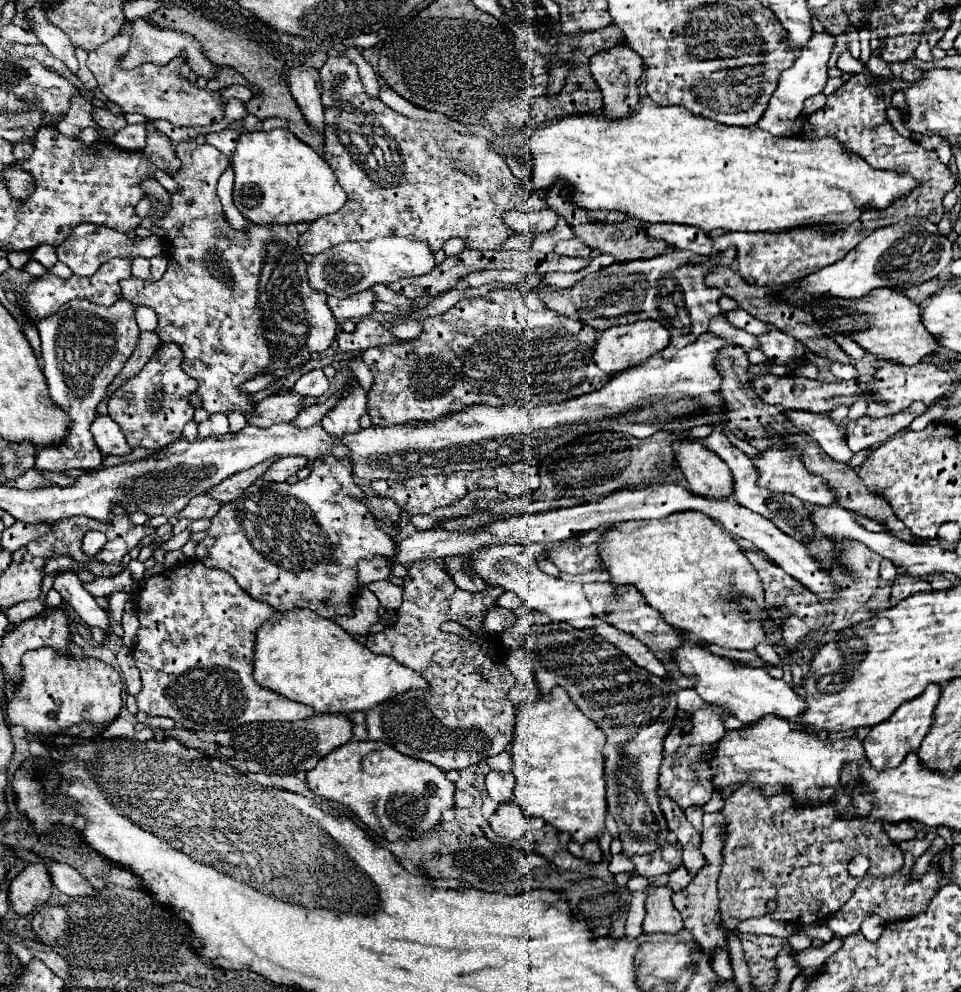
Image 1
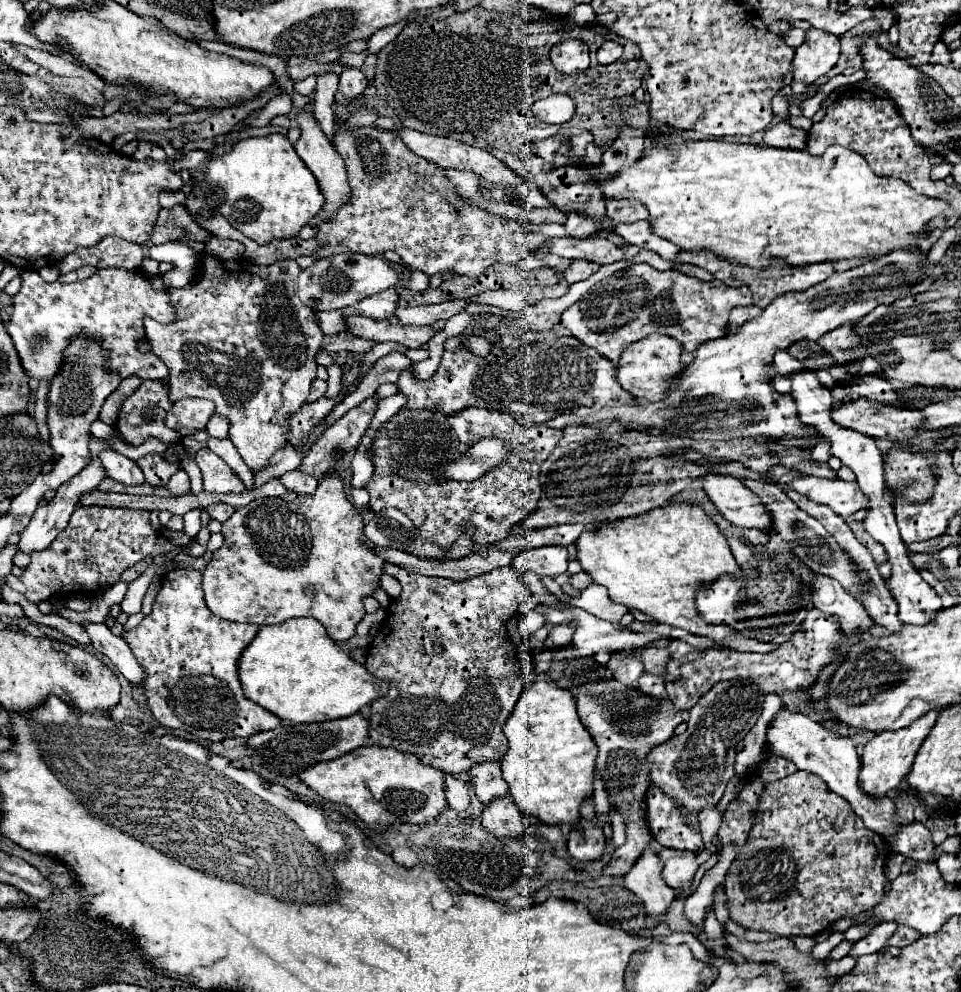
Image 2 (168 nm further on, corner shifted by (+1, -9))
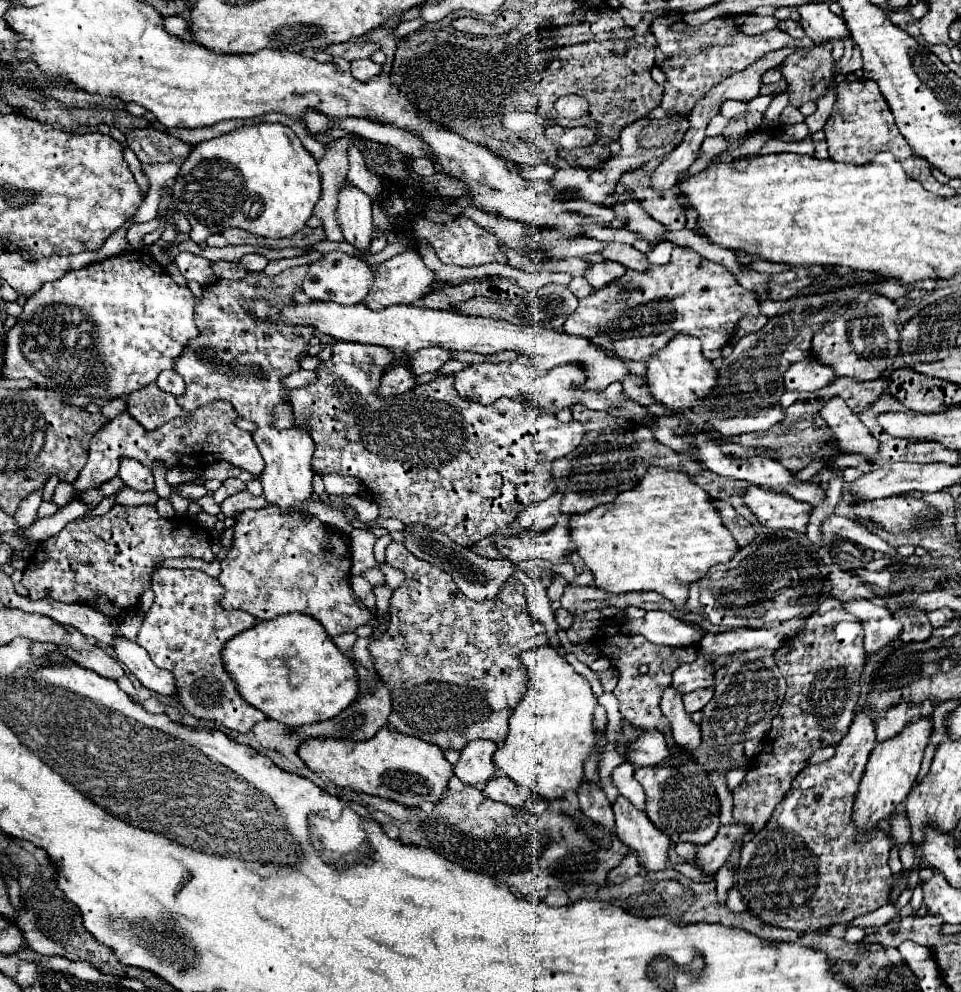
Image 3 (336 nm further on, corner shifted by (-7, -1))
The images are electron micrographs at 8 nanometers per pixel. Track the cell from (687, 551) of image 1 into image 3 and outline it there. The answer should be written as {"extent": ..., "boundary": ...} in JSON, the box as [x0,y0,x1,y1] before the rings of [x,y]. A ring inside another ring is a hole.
{"extent":[570,467,738,611],"boundary":[[[650,467],[638,485],[612,503],[582,515],[570,515],[574,551],[594,575],[594,585],[606,593],[656,591],[684,611],[688,587],[712,565],[730,561],[738,545],[722,525],[708,493],[690,481],[688,473]]]}

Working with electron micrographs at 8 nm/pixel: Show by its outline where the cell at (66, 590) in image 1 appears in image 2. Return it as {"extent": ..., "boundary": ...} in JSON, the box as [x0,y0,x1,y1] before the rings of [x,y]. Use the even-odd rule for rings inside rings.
{"extent":[82,623,144,687],"boundary":[[[84,623],[82,627],[86,629],[86,633],[88,633],[88,637],[90,637],[92,645],[94,645],[94,649],[100,651],[102,655],[106,655],[106,657],[114,663],[114,667],[116,667],[132,685],[138,685],[138,687],[140,687],[144,675],[142,675],[142,669],[140,669],[136,657],[134,657],[132,651],[130,651],[128,643],[126,643],[122,637],[114,635],[114,633],[112,633],[106,625],[102,625],[102,623]]]}

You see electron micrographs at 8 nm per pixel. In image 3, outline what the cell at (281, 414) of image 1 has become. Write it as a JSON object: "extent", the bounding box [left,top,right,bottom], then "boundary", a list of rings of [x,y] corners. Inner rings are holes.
{"extent":[289,341,584,547],"boundary":[[[340,341],[332,347],[332,357],[320,361],[314,385],[289,391],[295,425],[308,429],[316,445],[312,457],[314,473],[356,477],[372,493],[380,507],[380,519],[394,517],[406,525],[422,523],[426,529],[440,531],[462,547],[470,547],[494,533],[508,533],[510,523],[528,505],[548,499],[556,491],[552,461],[566,457],[580,445],[584,427],[578,421],[562,423],[552,413],[538,411],[538,407],[516,399],[498,399],[492,405],[460,399],[452,385],[452,373],[440,373],[426,385],[380,399],[380,379],[392,361],[394,355],[386,347]]]}

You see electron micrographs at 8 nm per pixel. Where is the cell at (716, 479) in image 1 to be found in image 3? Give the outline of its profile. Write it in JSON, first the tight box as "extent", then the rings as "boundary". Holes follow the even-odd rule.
{"extent":[742,487,812,533],"boundary":[[[748,487],[742,493],[746,507],[752,509],[752,513],[758,517],[760,525],[770,529],[794,529],[798,533],[806,533],[812,505],[798,501],[790,495],[764,491],[762,487]]]}

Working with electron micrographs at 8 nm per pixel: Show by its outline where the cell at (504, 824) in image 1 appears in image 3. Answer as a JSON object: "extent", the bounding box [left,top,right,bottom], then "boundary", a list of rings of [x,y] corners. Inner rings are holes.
{"extent":[482,775,524,807],"boundary":[[[504,775],[490,779],[482,793],[488,799],[496,799],[496,801],[508,803],[512,807],[524,807],[524,801],[522,801],[522,795],[518,793],[516,783],[512,779],[508,779],[508,777],[504,777]]]}

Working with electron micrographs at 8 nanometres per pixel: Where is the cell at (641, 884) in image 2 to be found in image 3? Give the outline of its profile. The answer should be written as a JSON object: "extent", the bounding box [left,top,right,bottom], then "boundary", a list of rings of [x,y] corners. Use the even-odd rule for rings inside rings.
{"extent":[612,795,670,871],"boundary":[[[618,795],[612,807],[616,817],[614,829],[618,839],[626,847],[636,849],[646,869],[654,869],[654,871],[666,869],[670,839],[660,829],[656,829],[654,823],[650,823],[650,819],[646,817],[646,813],[636,809],[626,797]]]}

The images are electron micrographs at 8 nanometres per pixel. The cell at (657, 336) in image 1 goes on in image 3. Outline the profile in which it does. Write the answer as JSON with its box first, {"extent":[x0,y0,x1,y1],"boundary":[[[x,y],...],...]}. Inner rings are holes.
{"extent":[646,335,718,411],"boundary":[[[676,335],[666,349],[650,357],[646,383],[652,395],[662,405],[666,405],[672,411],[684,411],[702,405],[702,401],[712,395],[718,383],[718,369],[704,359],[700,351],[700,339],[694,339],[690,335]]]}

